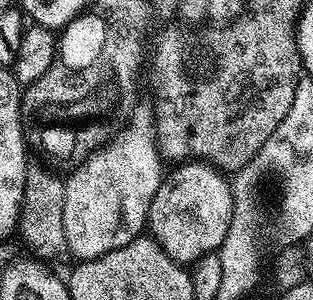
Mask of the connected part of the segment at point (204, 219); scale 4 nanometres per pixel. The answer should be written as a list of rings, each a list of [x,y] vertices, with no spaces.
[[[183,161],[176,167],[157,189],[157,197],[153,197],[147,227],[150,238],[156,239],[173,261],[190,265],[205,253],[218,251],[225,241],[235,212],[235,192],[232,184],[227,184],[228,176],[206,161]]]

